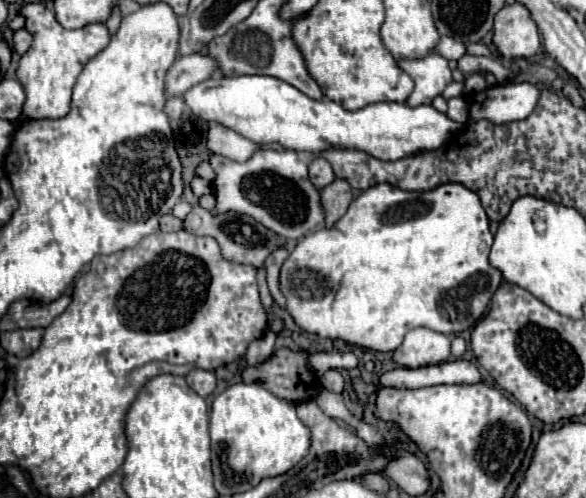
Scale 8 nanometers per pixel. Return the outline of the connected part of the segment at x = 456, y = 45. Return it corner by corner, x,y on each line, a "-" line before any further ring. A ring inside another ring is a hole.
441,36
435,50
447,60
459,60
461,56
467,54
467,46
463,42
455,42
455,38
447,38
447,36

